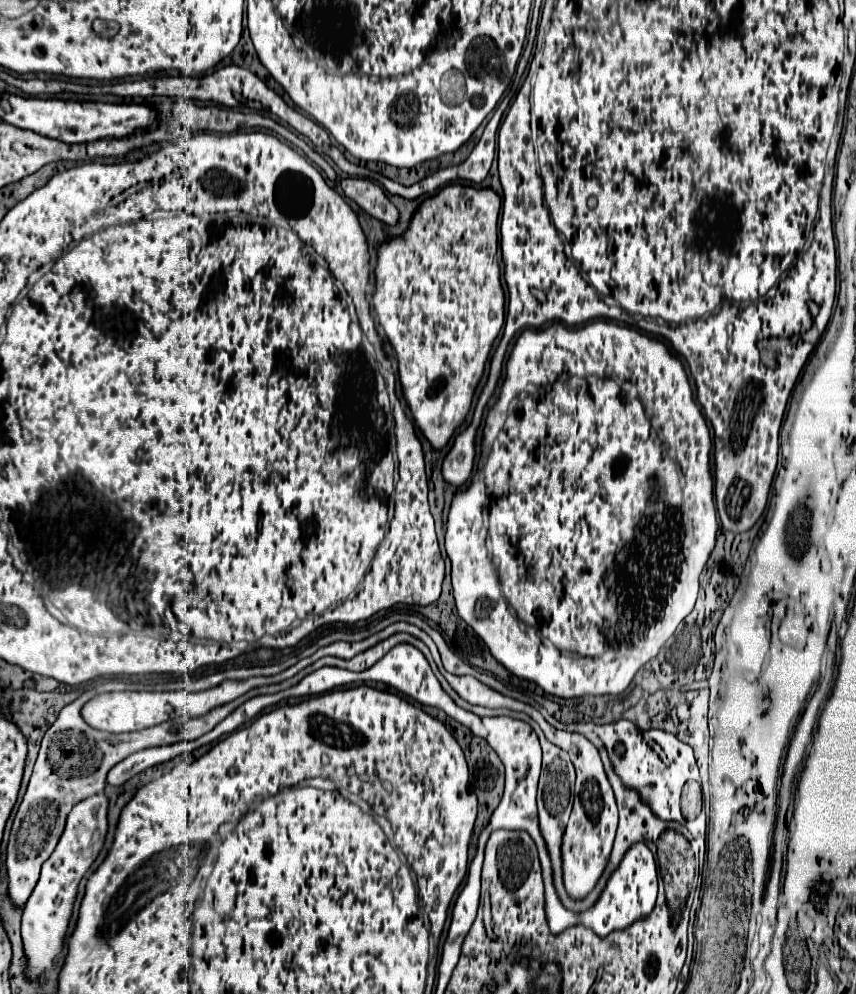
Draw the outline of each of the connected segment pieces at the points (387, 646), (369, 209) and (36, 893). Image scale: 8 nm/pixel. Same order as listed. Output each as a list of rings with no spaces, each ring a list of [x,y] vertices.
[[[396,633],[396,635],[390,635],[388,639],[376,643],[374,647],[370,647],[370,649],[358,653],[356,657],[352,657],[352,659],[348,659],[348,661],[346,661],[346,659],[338,659],[338,657],[322,657],[322,659],[318,659],[316,663],[312,663],[310,667],[306,667],[304,673],[312,673],[312,671],[316,671],[316,669],[320,669],[320,667],[324,667],[324,665],[342,667],[342,669],[348,669],[348,671],[364,671],[364,669],[372,667],[378,659],[382,659],[382,657],[384,657],[394,645],[398,645],[398,643],[410,643],[410,645],[414,645],[414,647],[418,647],[418,649],[426,655],[426,659],[430,661],[432,669],[438,671],[436,663],[432,661],[432,655],[430,655],[428,647],[426,647],[420,639],[416,639],[414,635],[408,635],[408,633]]]
[[[348,177],[344,195],[358,203],[368,215],[394,225],[398,221],[398,209],[388,201],[384,189],[380,189],[378,183],[370,179],[360,179],[360,177]]]
[[[104,793],[88,797],[86,801],[78,803],[70,811],[60,843],[56,845],[50,859],[42,865],[40,879],[24,907],[24,915],[22,915],[24,949],[26,949],[26,957],[30,957],[30,963],[38,967],[38,971],[50,967],[54,957],[58,957],[58,953],[62,951],[64,937],[68,935],[68,921],[70,921],[78,883],[84,877],[84,873],[90,869],[94,859],[98,857],[98,851],[104,843],[104,835],[108,829],[106,811],[108,811],[108,799],[104,797]]]

